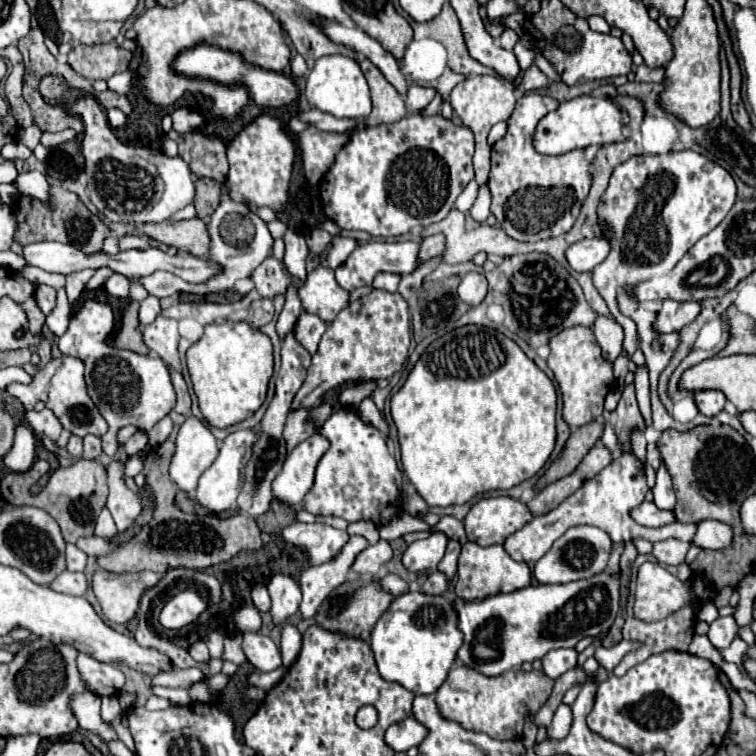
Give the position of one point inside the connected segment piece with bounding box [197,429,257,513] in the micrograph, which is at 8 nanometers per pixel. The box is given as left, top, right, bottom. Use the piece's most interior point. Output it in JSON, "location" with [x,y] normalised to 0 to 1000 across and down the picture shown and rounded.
{"location":[288,646]}

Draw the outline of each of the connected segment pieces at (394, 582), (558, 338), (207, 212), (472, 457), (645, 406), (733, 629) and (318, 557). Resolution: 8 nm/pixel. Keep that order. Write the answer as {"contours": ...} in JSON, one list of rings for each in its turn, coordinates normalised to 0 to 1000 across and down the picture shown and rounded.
{"contours":[[[[512,758],[512,761],[507,761],[507,763],[499,763],[499,769],[501,769],[501,776],[507,779],[507,782],[512,782],[512,784],[517,784],[520,790],[528,790],[528,787],[533,787],[533,784],[538,784],[538,769],[533,769],[530,763],[525,763],[525,761],[520,761],[520,758]]],[[[755,433],[737,440],[726,451],[729,467],[724,472],[724,483],[739,507],[739,517],[745,525],[745,554],[755,567],[776,562],[798,549],[800,522],[813,515],[811,483],[795,472],[795,459],[787,451],[782,433]]],[[[261,237],[258,239],[258,276],[261,276],[261,287],[274,292],[274,287],[279,287],[279,282],[287,276],[292,266],[292,250],[290,242],[284,242],[282,237]]],[[[615,430],[573,451],[549,480],[536,509],[517,525],[517,552],[530,589],[530,612],[567,671],[610,668],[628,655],[676,647],[702,634],[734,591],[737,520],[729,501],[665,440]]],[[[856,483],[843,485],[840,491],[840,515],[843,515],[843,530],[845,530],[845,541],[853,552],[856,565],[861,562],[861,533],[858,533],[858,493],[856,493]]],[[[970,813],[962,816],[951,816],[938,827],[938,837],[935,837],[938,848],[948,856],[948,858],[959,858],[967,853],[967,848],[975,843],[975,824]]],[[[385,692],[372,702],[369,713],[401,726],[409,734],[409,747],[417,750],[446,737],[462,708],[430,692]]]]}

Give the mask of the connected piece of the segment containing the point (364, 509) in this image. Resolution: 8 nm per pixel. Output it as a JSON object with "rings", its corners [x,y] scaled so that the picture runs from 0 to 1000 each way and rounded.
{"rings":[[[451,538],[443,544],[422,567],[419,567],[433,583],[435,594],[419,612],[417,623],[417,642],[401,660],[401,673],[414,681],[430,681],[430,684],[454,684],[456,689],[493,689],[496,694],[512,694],[528,676],[530,676],[530,623],[525,620],[525,612],[520,602],[512,594],[512,586],[507,575],[488,560],[483,560],[472,544]]]}

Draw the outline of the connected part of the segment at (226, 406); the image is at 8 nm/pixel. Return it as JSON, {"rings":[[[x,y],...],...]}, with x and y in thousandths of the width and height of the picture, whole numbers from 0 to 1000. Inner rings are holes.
{"rings":[[[324,425],[282,427],[282,430],[274,430],[269,446],[247,462],[247,488],[253,496],[255,517],[261,522],[263,544],[269,554],[279,565],[298,567],[329,554],[348,536],[353,522],[353,507],[361,496],[361,459],[353,443],[348,443],[343,435],[332,433]]]}

